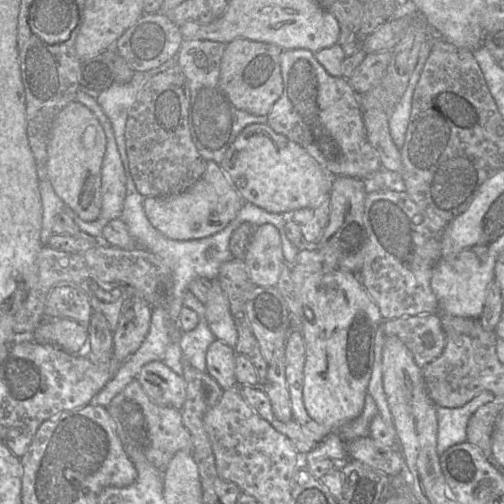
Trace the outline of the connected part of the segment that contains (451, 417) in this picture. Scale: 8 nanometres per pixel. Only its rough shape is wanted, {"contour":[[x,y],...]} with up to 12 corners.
{"contour":[[481,392],[459,408],[437,407],[437,449],[467,440],[473,413],[497,395]]}

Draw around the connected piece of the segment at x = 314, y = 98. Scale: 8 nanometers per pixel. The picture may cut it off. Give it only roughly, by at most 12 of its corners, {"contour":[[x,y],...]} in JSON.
{"contour":[[309,50],[282,51],[266,116],[335,176],[359,178],[360,95]]}

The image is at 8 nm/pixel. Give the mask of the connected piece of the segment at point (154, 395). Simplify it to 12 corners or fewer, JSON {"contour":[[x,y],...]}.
{"contour":[[162,361],[137,375],[159,406],[181,410],[187,394],[183,376]]}

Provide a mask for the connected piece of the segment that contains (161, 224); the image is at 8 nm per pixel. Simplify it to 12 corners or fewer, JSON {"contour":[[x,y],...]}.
{"contour":[[221,164],[176,195],[146,198],[172,240],[220,232],[245,203]]}

